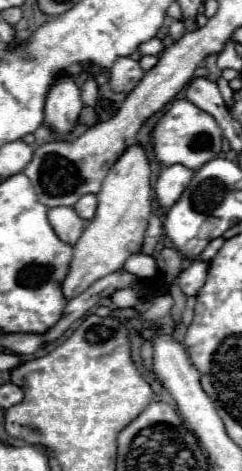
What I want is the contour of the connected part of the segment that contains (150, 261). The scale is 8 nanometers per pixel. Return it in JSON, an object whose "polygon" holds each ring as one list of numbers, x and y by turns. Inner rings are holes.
{"polygon":[[138,253,138,255,130,257,130,259,124,263,122,271,132,273,132,275,136,275,136,277,140,277,140,279,154,279,156,273,158,273,158,267,156,267,156,259,154,259,154,257,146,257,146,255]]}

